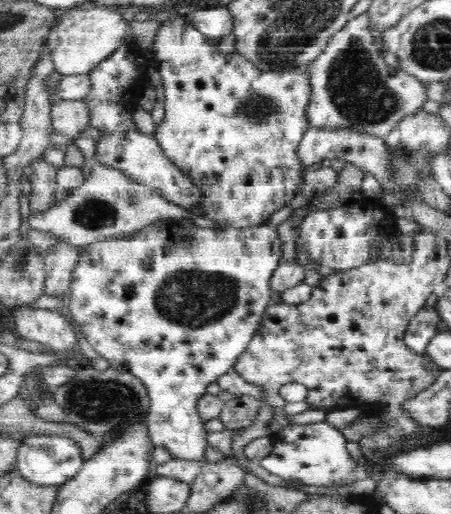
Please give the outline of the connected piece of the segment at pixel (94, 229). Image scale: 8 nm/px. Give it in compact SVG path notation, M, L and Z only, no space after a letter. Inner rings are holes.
M83 136L74 142L84 155L84 164L92 168L91 172L79 187L64 193L63 199L56 201L44 212L31 214L27 219L30 229L53 233L57 239L79 248L81 253L86 245L133 235L149 224L167 221L180 224L182 220L189 221L189 211L167 201L167 198L159 194L159 190L151 189L122 171L99 163L95 159L96 141Z

